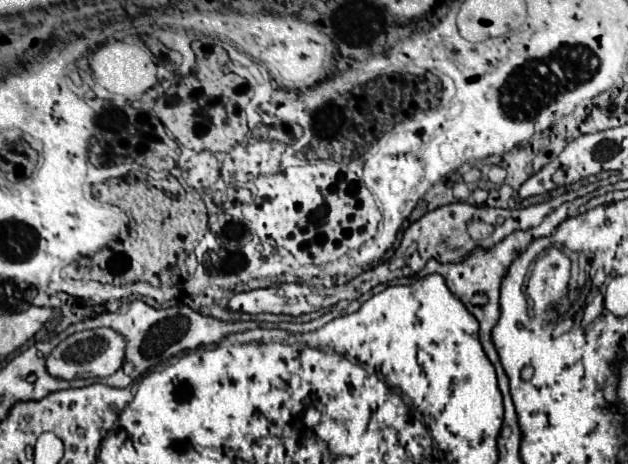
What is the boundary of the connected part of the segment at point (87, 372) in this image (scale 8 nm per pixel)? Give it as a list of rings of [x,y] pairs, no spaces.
[[[95,328],[83,330],[67,336],[49,356],[47,356],[47,370],[55,378],[73,380],[73,378],[105,378],[115,374],[125,360],[127,340],[123,334],[115,332],[113,328]]]

